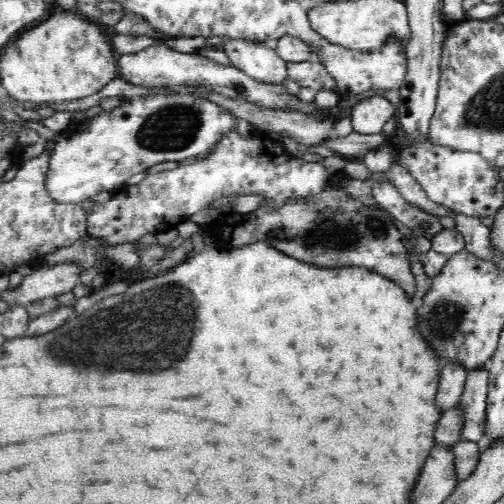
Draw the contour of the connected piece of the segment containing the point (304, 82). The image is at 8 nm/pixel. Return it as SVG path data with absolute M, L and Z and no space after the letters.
M290 62L288 64L288 74L300 86L314 88L316 92L338 90L336 78L326 70L326 66L322 62Z

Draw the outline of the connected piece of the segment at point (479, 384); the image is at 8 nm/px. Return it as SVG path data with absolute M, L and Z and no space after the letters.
M488 370L468 372L466 390L458 408L464 412L464 426L460 438L464 442L482 442L484 426L486 426L486 400L488 400Z

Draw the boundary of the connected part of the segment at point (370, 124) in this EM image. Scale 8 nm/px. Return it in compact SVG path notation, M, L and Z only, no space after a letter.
M374 96L366 100L358 100L356 106L352 106L352 126L354 132L364 136L374 136L384 132L384 124L396 116L398 108L390 104L384 96Z

